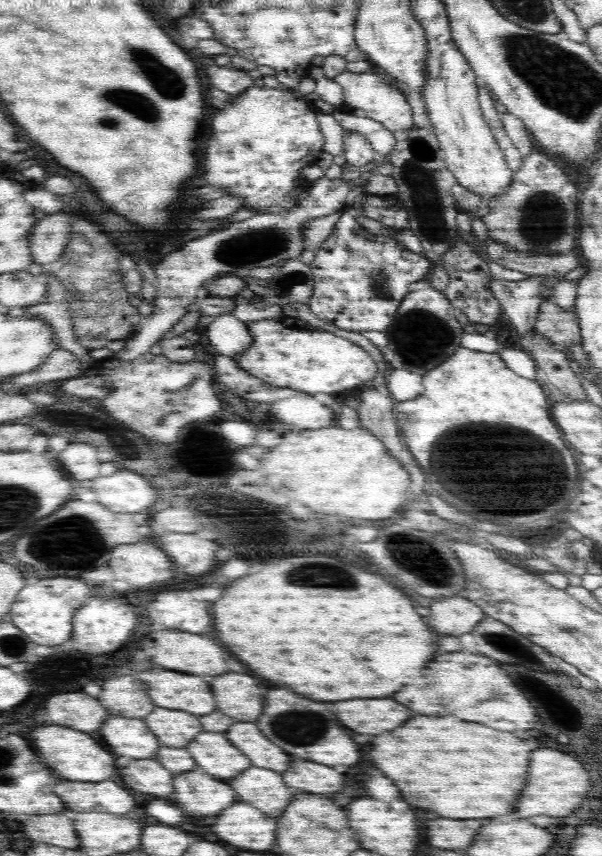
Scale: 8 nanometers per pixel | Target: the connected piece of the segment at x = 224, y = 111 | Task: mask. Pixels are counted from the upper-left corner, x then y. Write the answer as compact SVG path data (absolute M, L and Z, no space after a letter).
M251 86L249 89L246 89L244 93L240 93L238 96L232 96L232 100L220 108L216 114L210 116L210 128L211 136L210 140L206 142L206 148L204 148L204 164L202 164L202 184L200 186L222 186L222 190L226 192L226 196L242 196L242 198L252 198L256 194L256 200L252 200L252 204L242 204L242 208L252 208L254 214L280 214L288 208L294 206L294 202L297 199L296 197L290 197L288 192L298 188L304 181L302 175L302 168L306 166L312 166L312 164L317 164L320 155L322 154L324 146L324 137L322 137L322 131L320 131L320 125L318 125L318 112L305 101L303 97L298 97L293 91L288 91L286 89L280 88L270 88L270 87L258 87Z

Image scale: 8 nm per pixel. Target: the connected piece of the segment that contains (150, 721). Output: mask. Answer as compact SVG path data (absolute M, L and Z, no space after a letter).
M156 708L152 710L152 714L143 718L143 721L164 746L174 746L174 748L186 746L188 742L194 740L196 734L202 732L198 716L180 710Z

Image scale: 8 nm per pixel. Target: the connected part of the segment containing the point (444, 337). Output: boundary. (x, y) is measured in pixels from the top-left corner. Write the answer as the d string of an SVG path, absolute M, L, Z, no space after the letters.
M434 287L410 292L398 307L398 316L394 326L390 326L390 350L386 350L386 362L394 362L394 366L402 366L406 362L410 373L422 378L429 369L440 366L460 347L462 326L454 315L454 306L442 291Z

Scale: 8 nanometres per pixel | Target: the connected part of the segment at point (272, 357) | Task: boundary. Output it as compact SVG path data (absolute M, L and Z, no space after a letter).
M284 313L278 318L246 323L246 326L253 338L252 344L243 353L233 356L233 361L250 376L274 388L292 388L306 394L352 394L378 376L378 366L366 350L346 338L320 332L296 316Z

